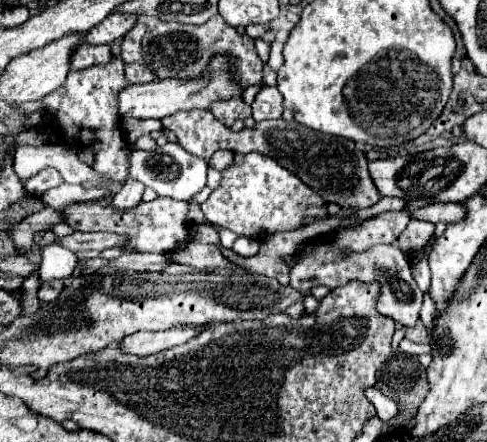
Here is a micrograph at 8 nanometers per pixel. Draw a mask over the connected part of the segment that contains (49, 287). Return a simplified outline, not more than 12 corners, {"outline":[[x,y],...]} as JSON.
{"outline":[[49,280],[39,286],[39,300],[55,300],[63,280]]}

